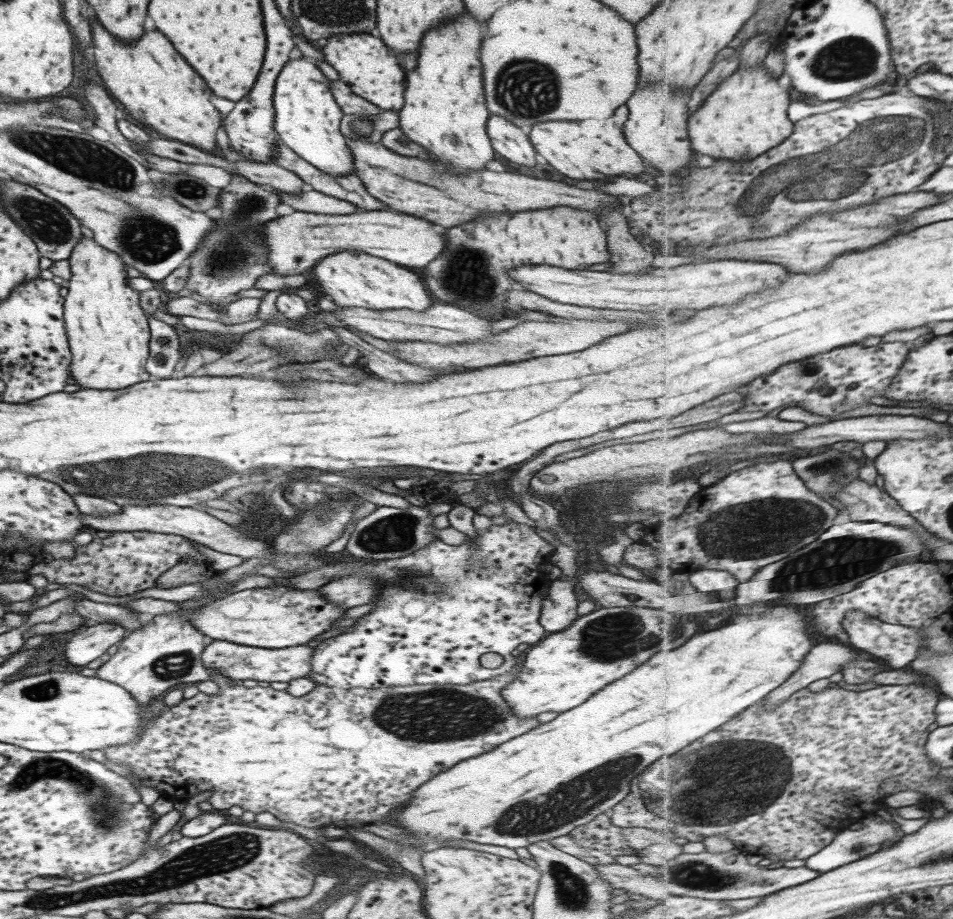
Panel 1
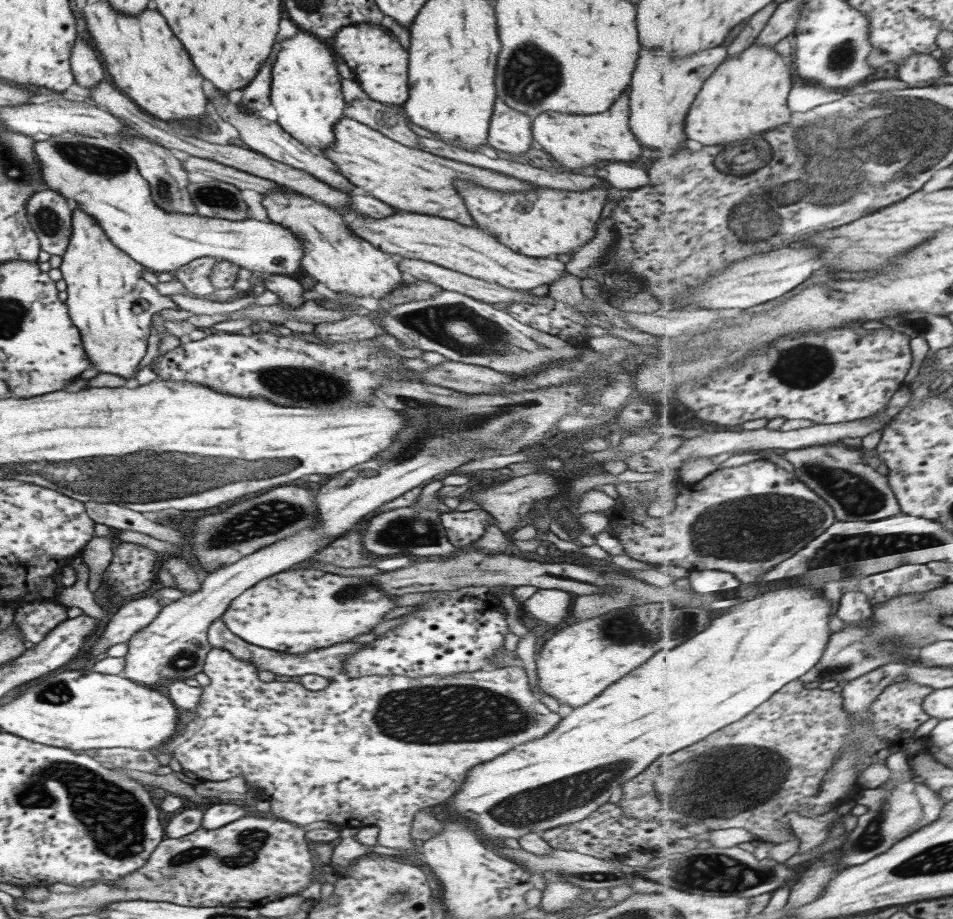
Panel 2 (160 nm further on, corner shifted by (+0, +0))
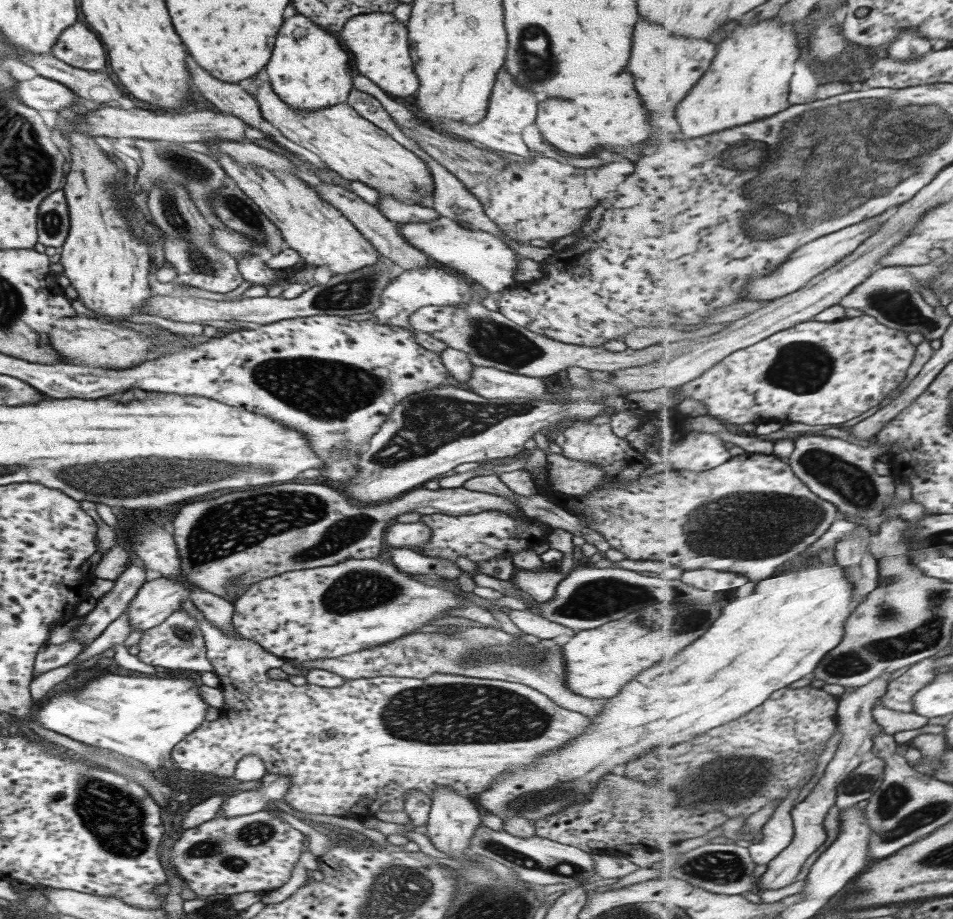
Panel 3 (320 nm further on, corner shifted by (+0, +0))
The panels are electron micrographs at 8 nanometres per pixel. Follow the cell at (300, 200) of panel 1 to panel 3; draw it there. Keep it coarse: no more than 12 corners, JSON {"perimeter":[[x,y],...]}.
{"perimeter":[[378,197],[380,214],[399,223],[427,223],[433,207]]}

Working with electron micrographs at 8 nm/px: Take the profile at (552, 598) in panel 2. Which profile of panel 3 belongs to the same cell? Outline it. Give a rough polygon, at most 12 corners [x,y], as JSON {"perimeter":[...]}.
{"perimeter":[[519,569],[512,584],[536,603],[553,598],[563,573]]}

